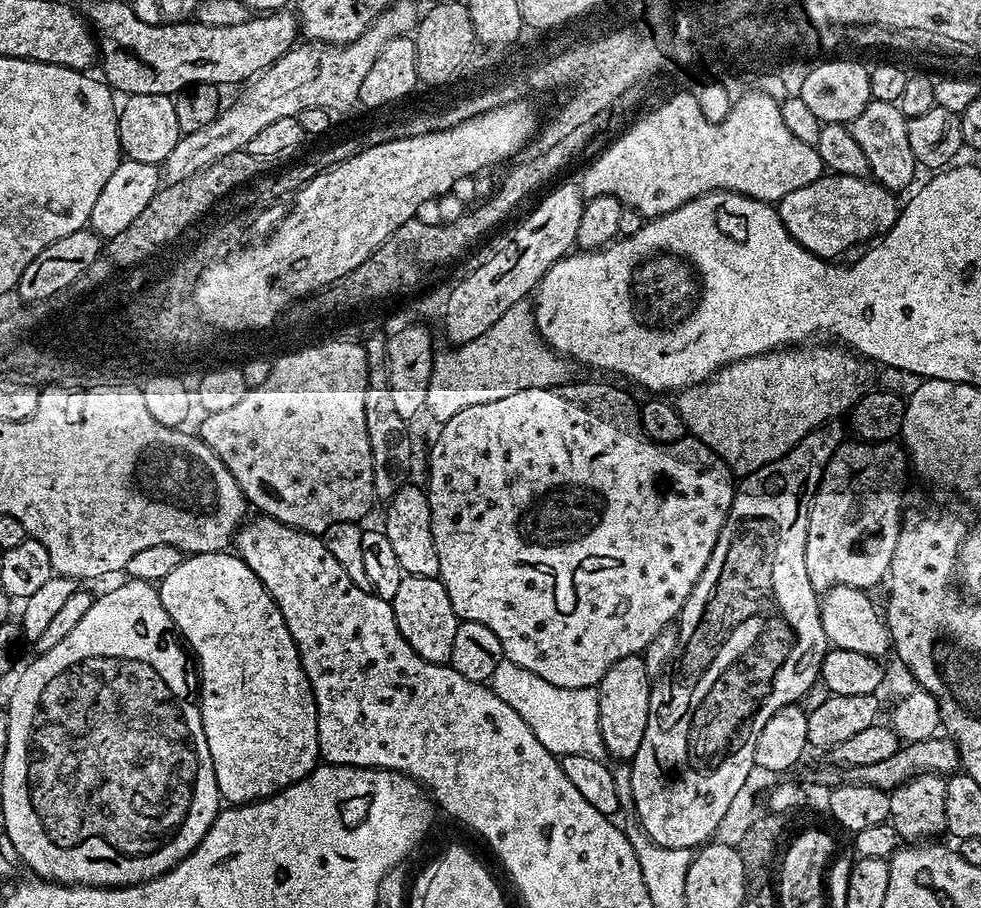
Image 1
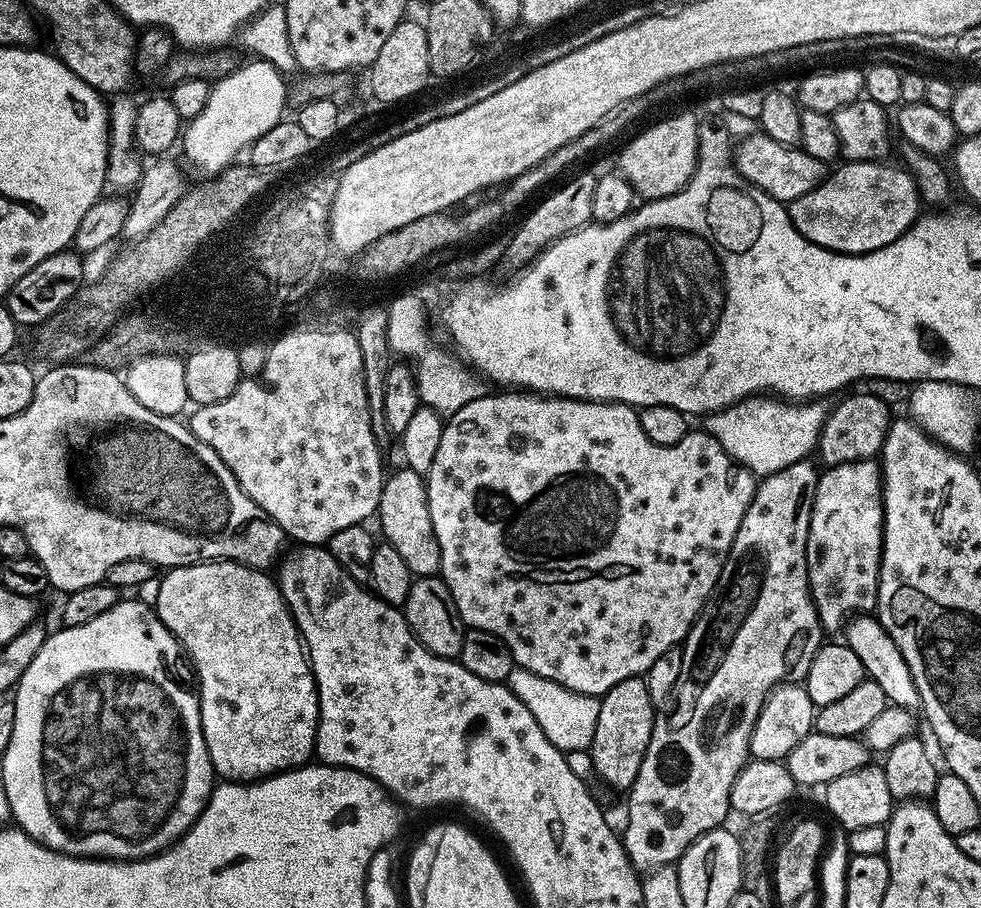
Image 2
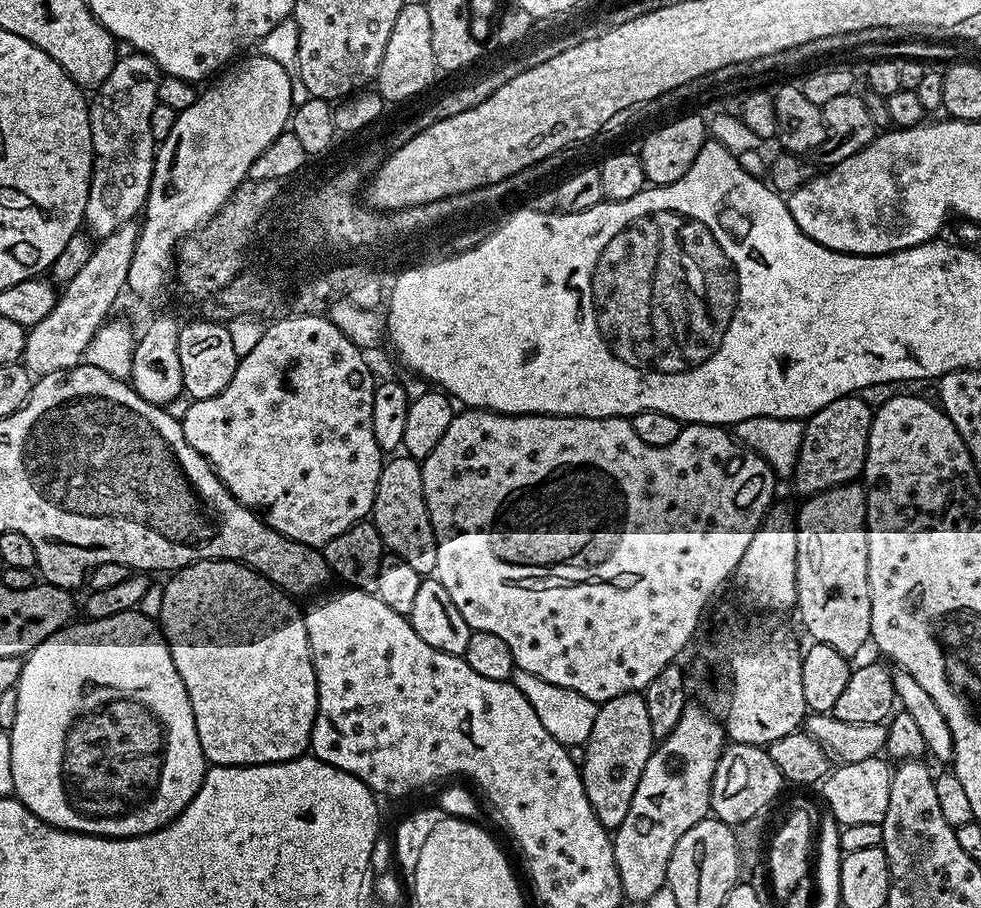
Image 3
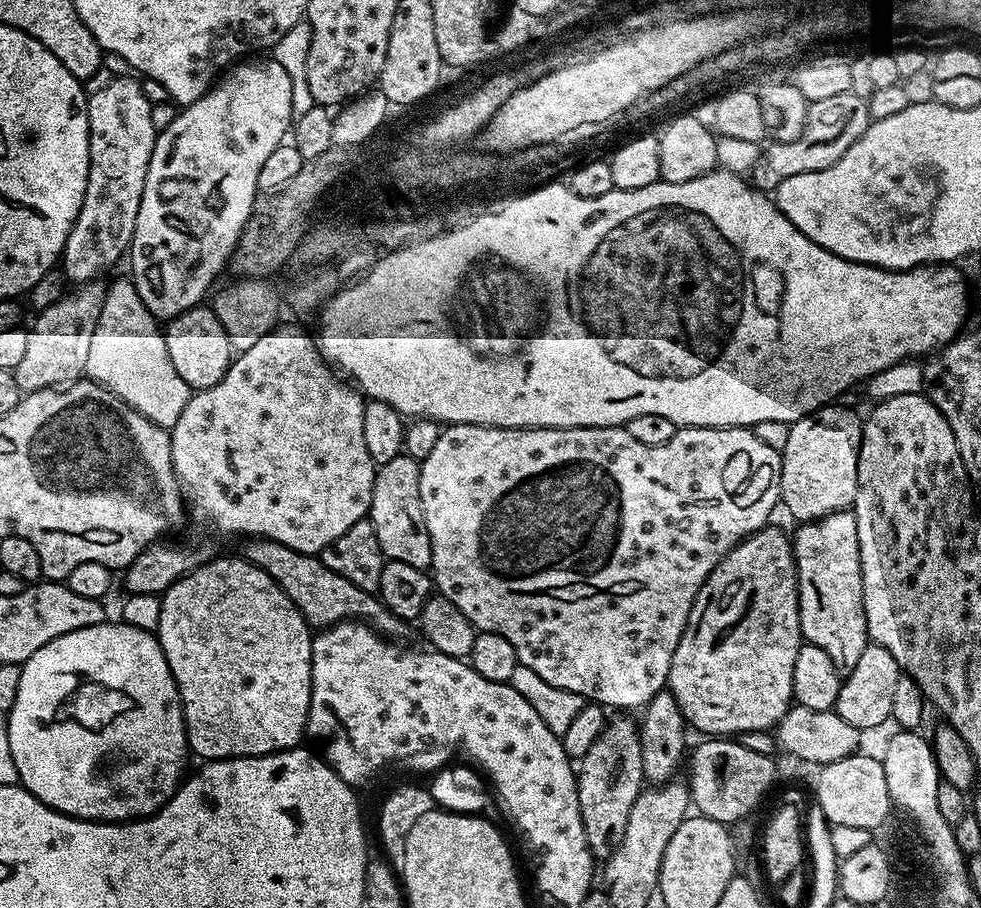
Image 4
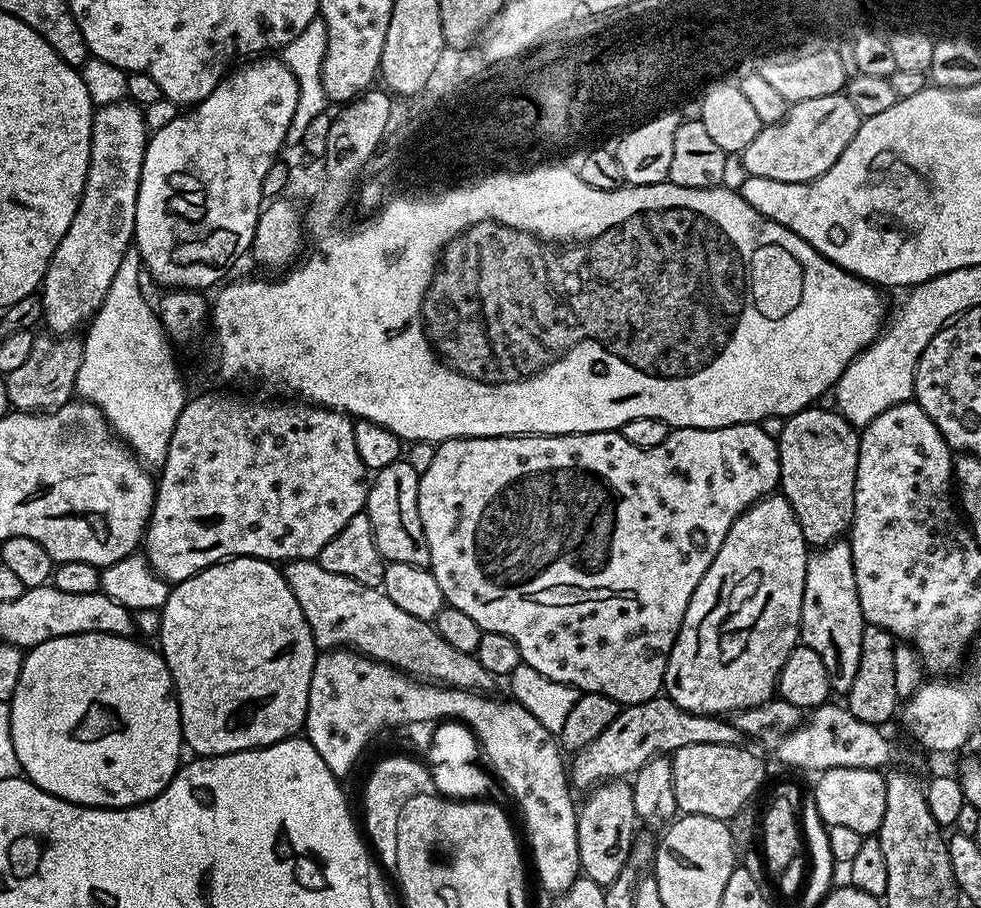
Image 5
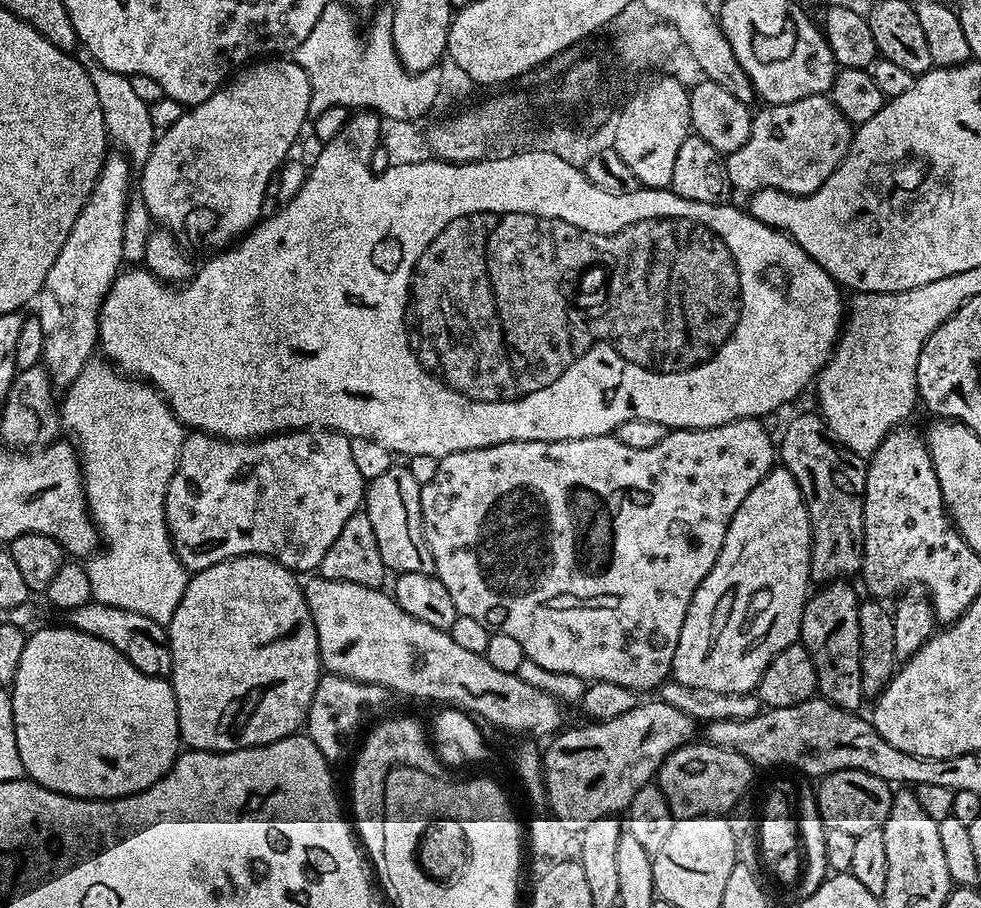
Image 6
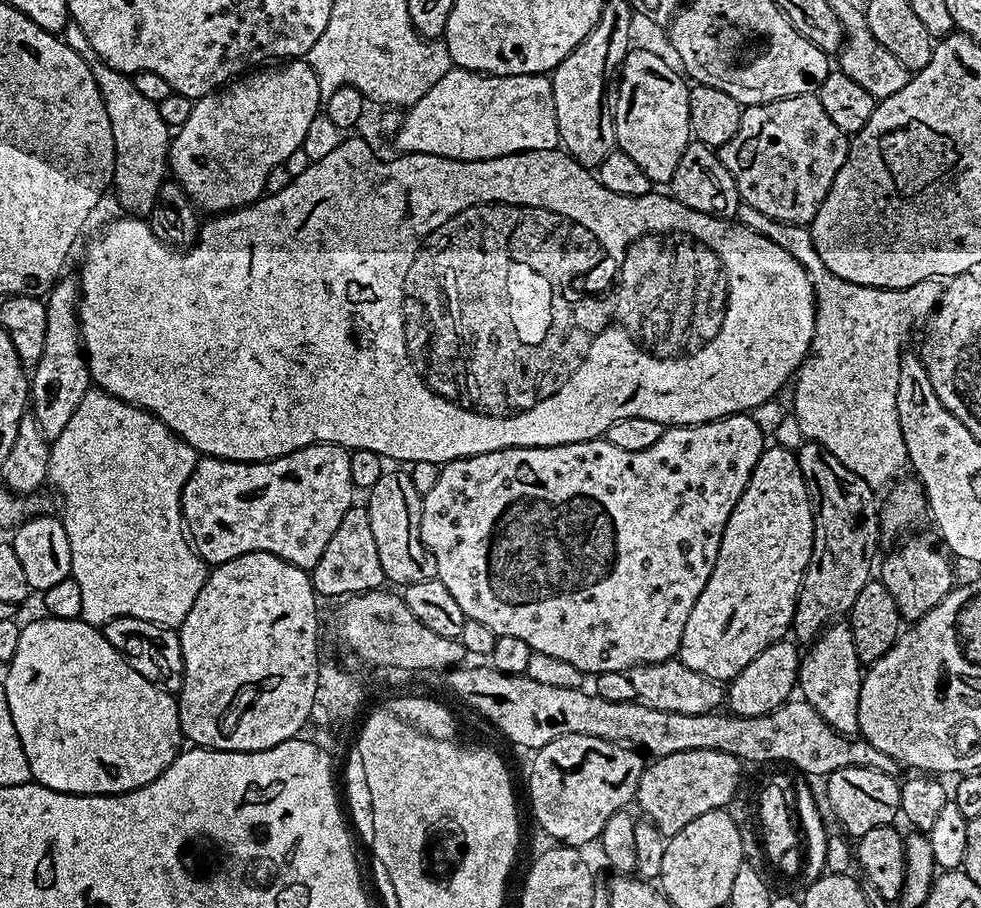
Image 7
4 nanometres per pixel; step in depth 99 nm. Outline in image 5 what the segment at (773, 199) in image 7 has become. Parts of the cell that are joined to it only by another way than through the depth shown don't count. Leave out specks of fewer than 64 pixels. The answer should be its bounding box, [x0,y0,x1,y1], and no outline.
[742,92,861,182]

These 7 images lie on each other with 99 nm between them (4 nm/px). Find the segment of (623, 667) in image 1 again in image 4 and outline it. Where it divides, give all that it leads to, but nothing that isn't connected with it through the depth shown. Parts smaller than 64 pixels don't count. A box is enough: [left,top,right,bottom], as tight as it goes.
[576,714,646,862]

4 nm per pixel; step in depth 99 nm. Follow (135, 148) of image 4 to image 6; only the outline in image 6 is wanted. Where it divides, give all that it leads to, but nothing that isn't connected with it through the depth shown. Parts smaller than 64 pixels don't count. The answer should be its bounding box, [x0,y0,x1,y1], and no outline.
[34,150,130,390]

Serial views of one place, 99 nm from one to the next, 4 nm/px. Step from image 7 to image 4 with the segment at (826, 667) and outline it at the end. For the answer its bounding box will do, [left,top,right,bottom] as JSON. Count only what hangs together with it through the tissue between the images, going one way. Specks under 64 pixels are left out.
[792,510,869,674]

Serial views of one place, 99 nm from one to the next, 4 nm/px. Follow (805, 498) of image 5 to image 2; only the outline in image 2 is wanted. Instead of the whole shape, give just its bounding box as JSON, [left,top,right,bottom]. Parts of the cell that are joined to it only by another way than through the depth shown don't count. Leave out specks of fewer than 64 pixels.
[818,390,894,466]

